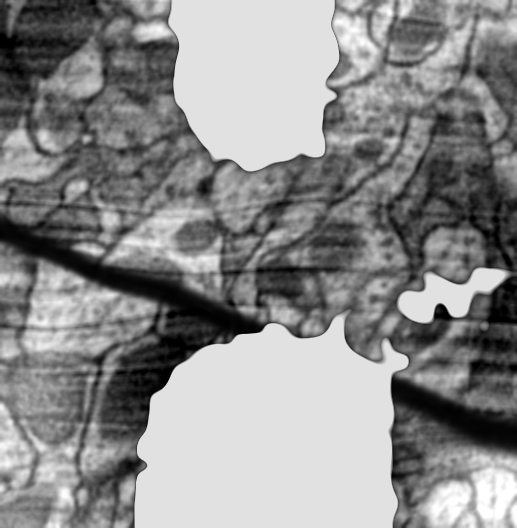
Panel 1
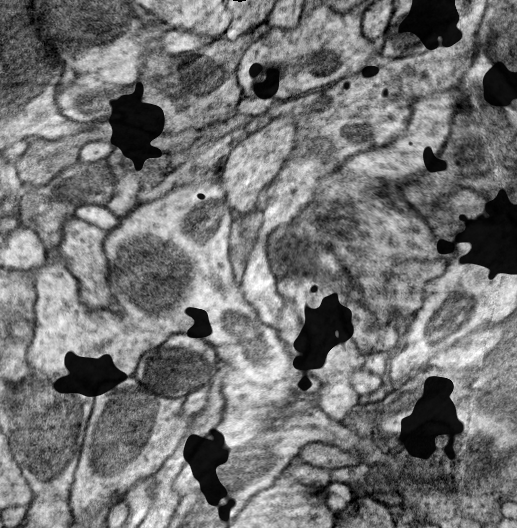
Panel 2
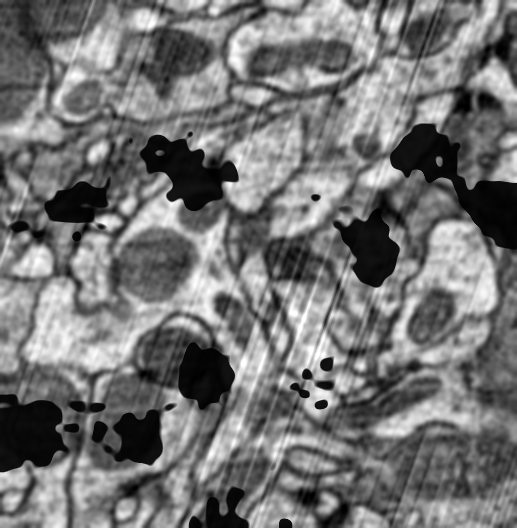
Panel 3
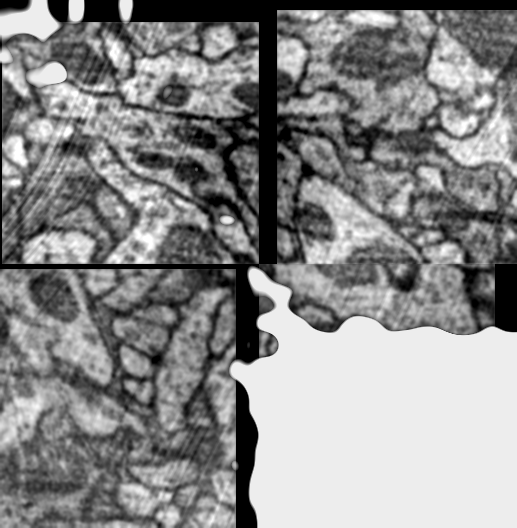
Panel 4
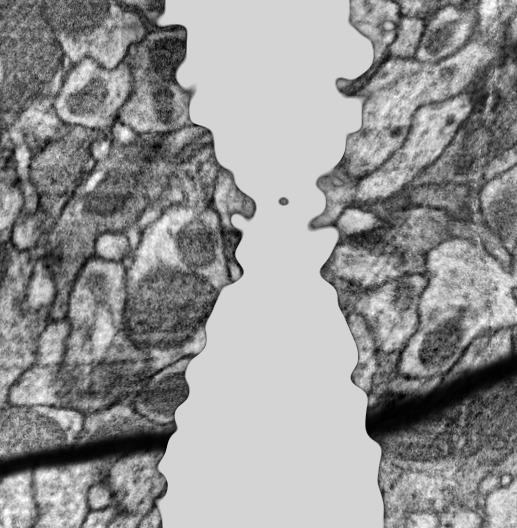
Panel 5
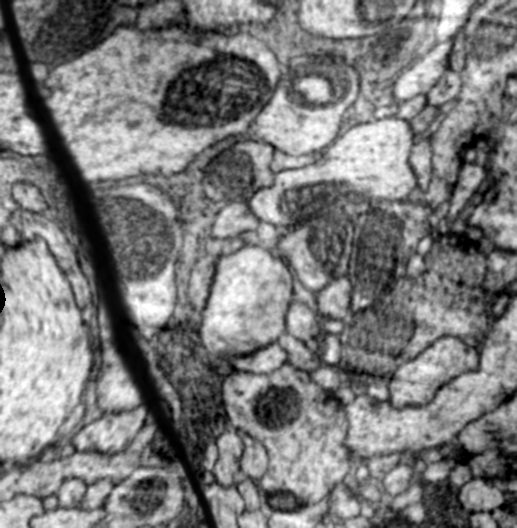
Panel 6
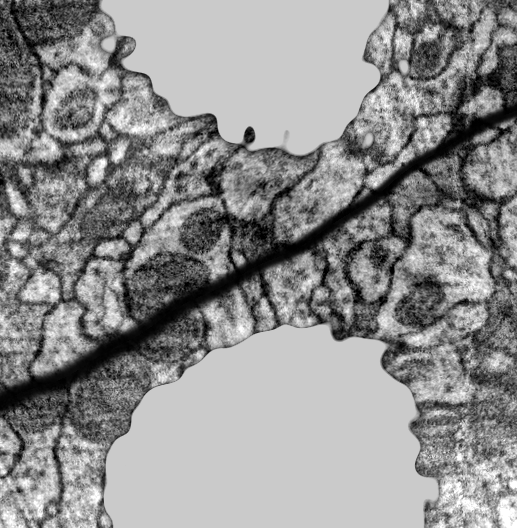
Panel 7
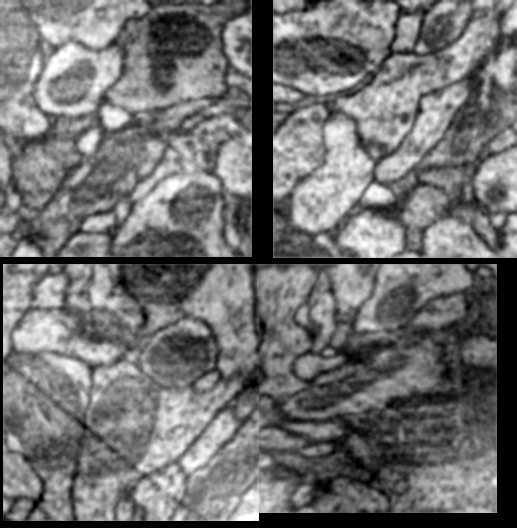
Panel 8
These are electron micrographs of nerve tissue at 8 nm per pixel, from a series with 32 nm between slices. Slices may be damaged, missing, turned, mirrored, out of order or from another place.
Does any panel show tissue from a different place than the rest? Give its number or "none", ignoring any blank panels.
6

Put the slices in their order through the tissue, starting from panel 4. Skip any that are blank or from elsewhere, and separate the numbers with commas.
4, 1, 2, 3, 7, 8, 5

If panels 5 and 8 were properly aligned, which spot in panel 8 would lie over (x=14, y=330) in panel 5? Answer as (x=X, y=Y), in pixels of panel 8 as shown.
(x=12, y=281)

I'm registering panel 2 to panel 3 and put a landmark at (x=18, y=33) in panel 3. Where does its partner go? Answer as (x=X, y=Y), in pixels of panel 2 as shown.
(x=32, y=35)

